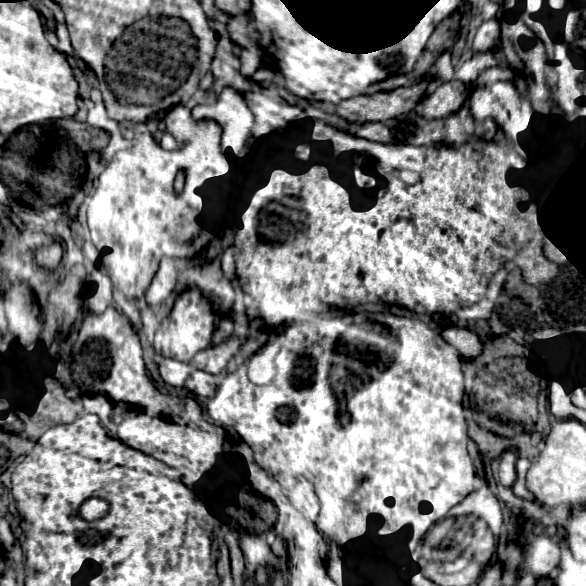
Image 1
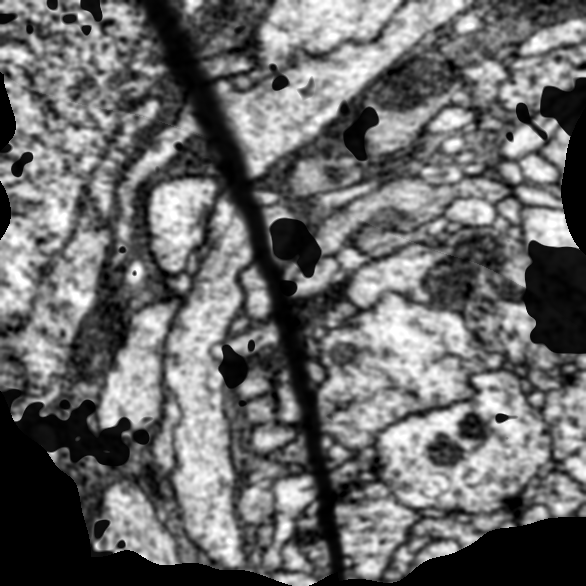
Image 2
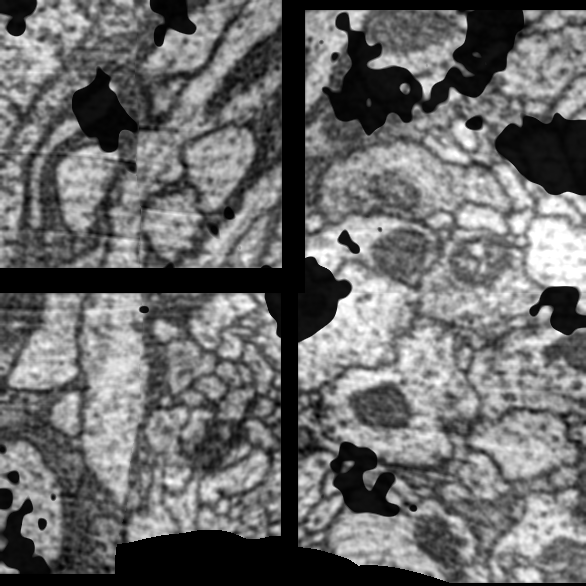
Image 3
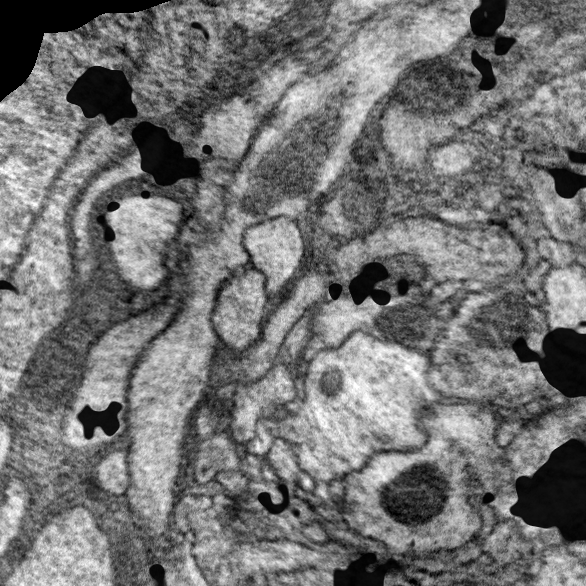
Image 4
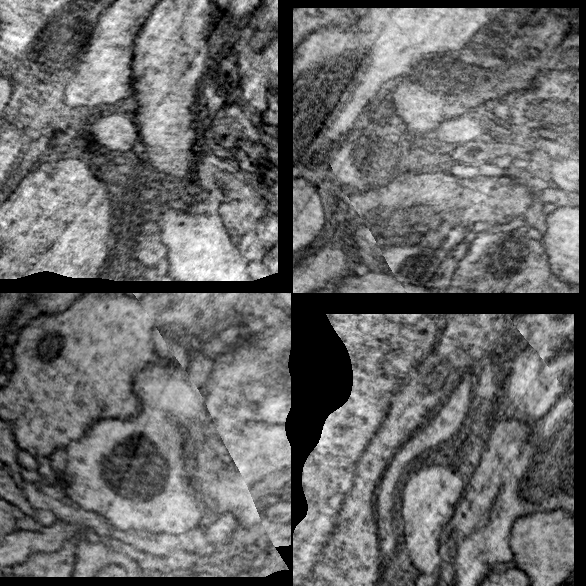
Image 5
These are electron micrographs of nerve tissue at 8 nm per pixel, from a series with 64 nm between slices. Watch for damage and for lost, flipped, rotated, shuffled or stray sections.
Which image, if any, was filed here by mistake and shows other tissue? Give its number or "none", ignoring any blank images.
1

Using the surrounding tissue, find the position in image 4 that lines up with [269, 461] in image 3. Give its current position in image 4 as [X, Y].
[304, 555]

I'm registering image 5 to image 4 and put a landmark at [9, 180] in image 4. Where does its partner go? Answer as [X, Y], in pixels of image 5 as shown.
[318, 455]

